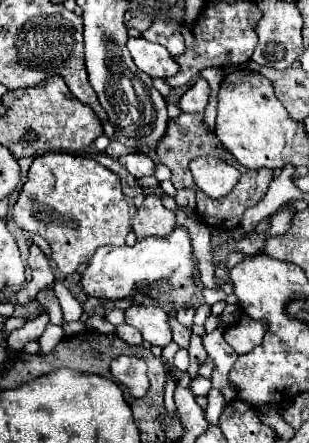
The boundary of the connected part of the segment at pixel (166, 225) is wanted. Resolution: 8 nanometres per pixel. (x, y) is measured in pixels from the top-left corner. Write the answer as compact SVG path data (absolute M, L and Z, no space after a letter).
M147 194L141 208L137 208L133 218L133 232L137 240L149 236L169 236L175 228L175 214L167 210L159 196Z

